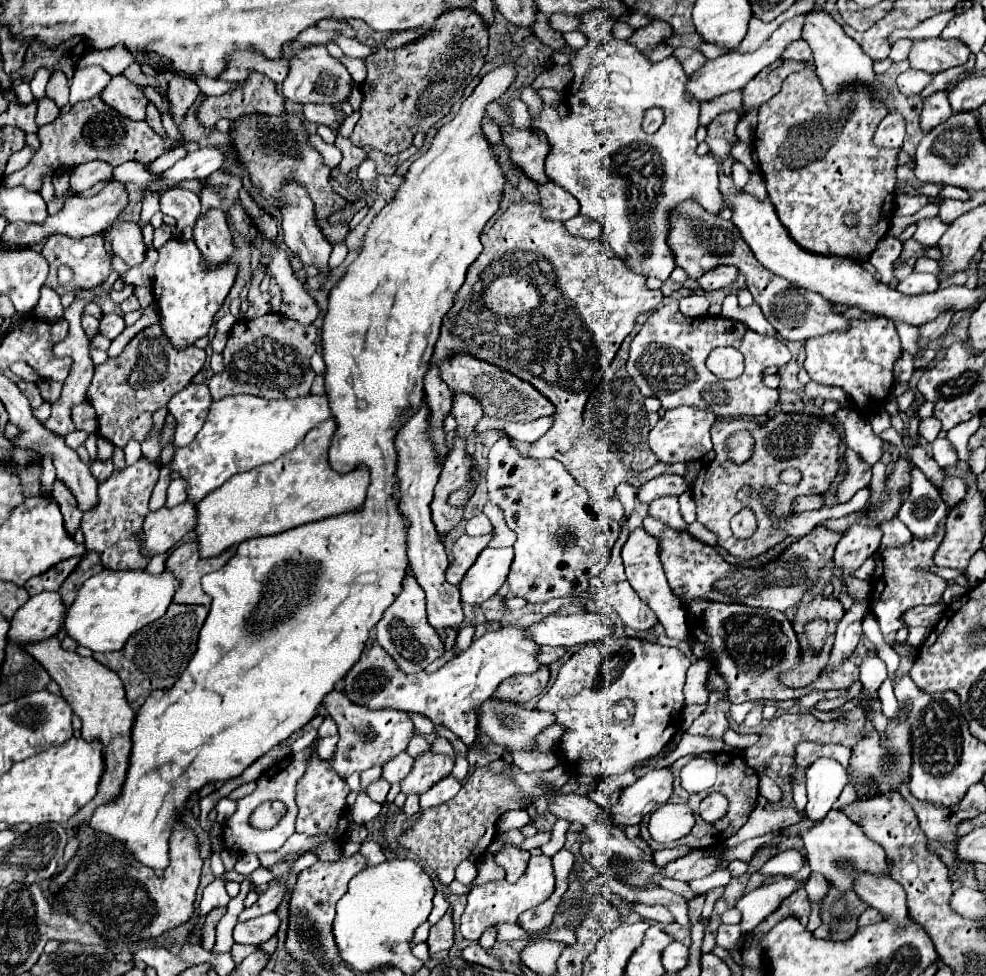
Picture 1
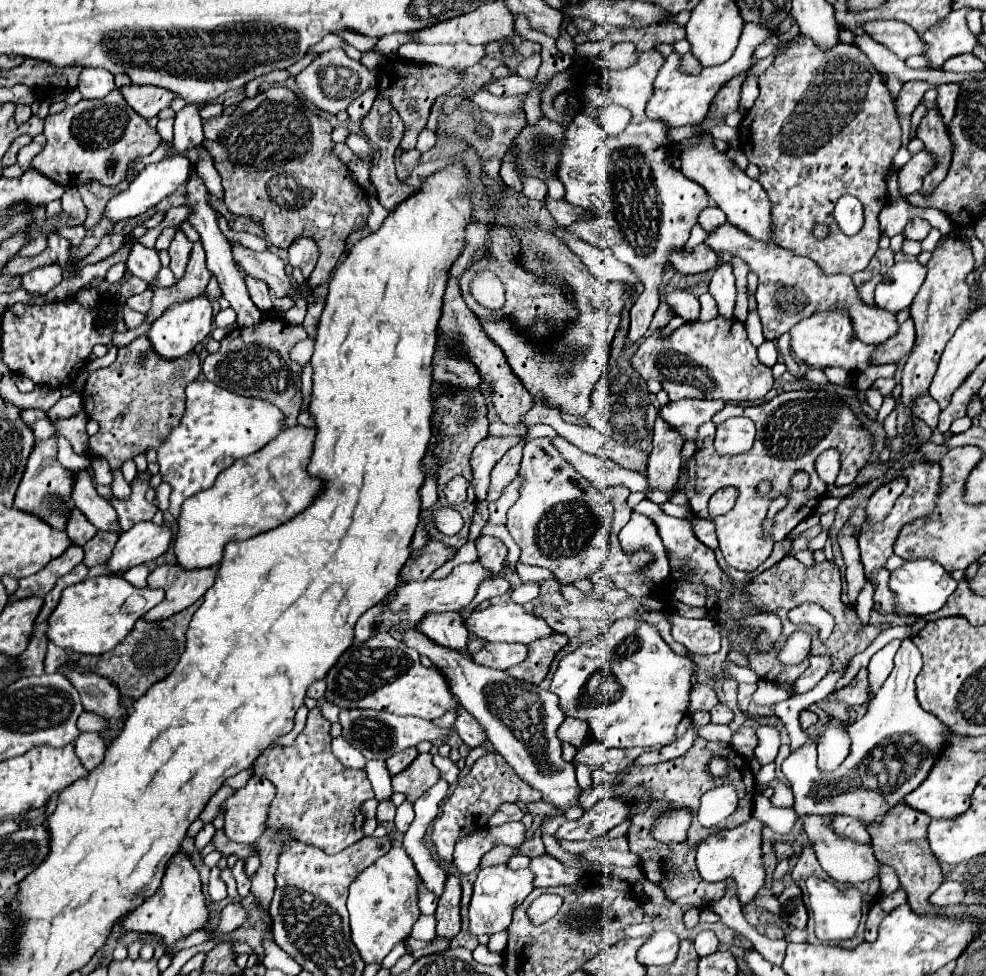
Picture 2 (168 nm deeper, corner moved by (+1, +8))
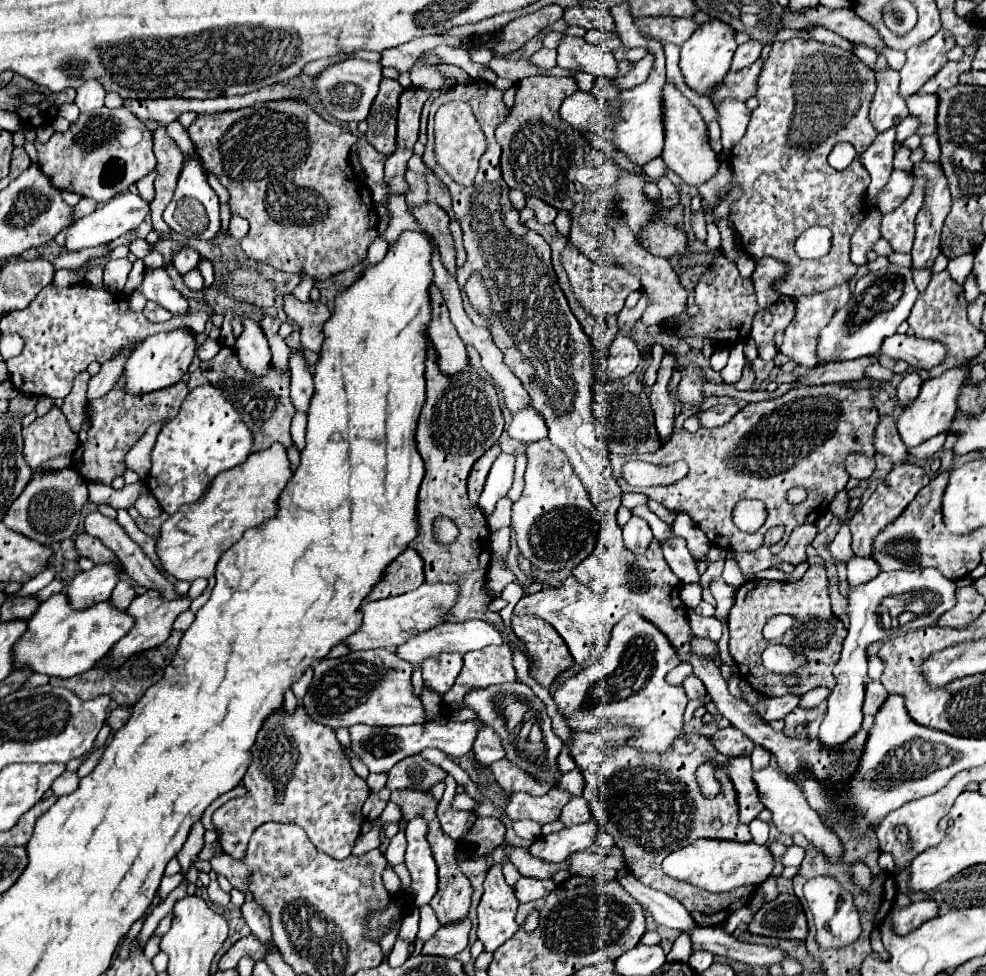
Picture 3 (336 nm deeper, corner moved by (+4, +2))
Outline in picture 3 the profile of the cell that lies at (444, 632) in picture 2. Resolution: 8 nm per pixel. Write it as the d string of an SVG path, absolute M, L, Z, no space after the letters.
M448 652L426 658L422 664L424 684L438 694L446 694L452 688L456 676L460 674L460 668L462 668L462 654Z

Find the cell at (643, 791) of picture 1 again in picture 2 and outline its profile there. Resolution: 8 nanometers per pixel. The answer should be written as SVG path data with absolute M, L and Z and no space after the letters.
M619 796L601 800L597 806L587 810L575 822L563 822L555 832L557 840L595 840L601 838L613 826L629 818L631 804L625 804Z

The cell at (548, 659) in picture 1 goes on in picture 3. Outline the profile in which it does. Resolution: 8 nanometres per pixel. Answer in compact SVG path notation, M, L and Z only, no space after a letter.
M488 646L484 650L464 654L464 666L454 686L444 694L448 708L464 708L464 694L472 686L490 686L498 682L514 682L516 668L512 664L512 652L508 646Z

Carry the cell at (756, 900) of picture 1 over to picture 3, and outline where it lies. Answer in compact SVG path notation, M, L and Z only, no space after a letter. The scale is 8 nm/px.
M790 846L786 850L786 854L782 856L782 864L784 866L798 866L802 862L802 858L804 858L804 850L800 850L798 846Z

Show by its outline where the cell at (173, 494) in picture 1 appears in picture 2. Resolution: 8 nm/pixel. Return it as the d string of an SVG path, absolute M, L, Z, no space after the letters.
M159 484L157 488L155 488L155 498L159 500L159 504L157 504L157 508L161 510L161 512L165 512L167 508L169 508L169 484Z

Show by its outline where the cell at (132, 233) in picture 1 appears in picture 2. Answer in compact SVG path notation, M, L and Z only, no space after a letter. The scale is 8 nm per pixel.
M135 242L133 244L133 250L129 254L129 260L127 260L127 270L141 278L147 286L155 286L155 280L157 280L157 274L161 270L161 262L159 262L159 252L155 248L145 248L143 244Z

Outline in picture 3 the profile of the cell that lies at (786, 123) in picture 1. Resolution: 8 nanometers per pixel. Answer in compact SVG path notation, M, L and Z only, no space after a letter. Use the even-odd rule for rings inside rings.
M792 38L786 42L774 42L770 58L762 66L756 90L760 106L752 112L744 138L732 148L730 162L734 170L734 182L742 186L744 196L738 200L736 210L730 210L730 220L738 230L742 248L752 258L774 256L790 264L790 274L780 284L782 294L790 294L794 298L816 294L846 284L856 276L858 266L850 260L850 238L864 222L864 202L870 174L862 166L860 156L878 136L868 118L874 92L874 70L870 70L854 52L816 40ZM838 142L852 142L856 148L856 158L846 170L834 170L826 160ZM816 224L832 230L832 250L824 258L802 260L794 252L794 242L804 230Z

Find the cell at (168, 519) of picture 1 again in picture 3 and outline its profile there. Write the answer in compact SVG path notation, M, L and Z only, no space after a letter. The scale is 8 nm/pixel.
M106 562L94 566L88 572L78 572L66 590L72 606L86 608L90 604L108 600L122 572L124 572L122 562Z

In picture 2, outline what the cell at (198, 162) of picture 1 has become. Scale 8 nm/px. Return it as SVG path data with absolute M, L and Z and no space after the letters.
M175 154L175 156L169 156L169 158L163 158L161 162L155 162L155 164L149 164L131 184L127 190L115 194L105 210L103 210L103 218L111 220L113 224L115 222L123 222L123 220L131 220L131 218L137 218L141 214L145 214L149 208L157 206L163 198L167 198L169 194L173 194L181 184L187 182L187 176L191 172L191 160L181 156L181 154Z

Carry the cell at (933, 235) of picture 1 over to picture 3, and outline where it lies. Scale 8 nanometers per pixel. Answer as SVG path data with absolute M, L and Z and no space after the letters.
M916 178L912 194L890 214L882 218L882 238L886 238L894 252L910 252L914 238L914 218L924 202L924 180Z

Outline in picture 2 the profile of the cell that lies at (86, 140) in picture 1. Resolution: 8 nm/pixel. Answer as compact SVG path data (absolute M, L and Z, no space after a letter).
M119 90L109 92L105 98L99 100L81 100L75 106L67 106L59 114L49 114L45 118L47 136L45 148L33 160L33 170L41 172L43 176L55 180L63 186L79 186L85 182L99 182L103 186L117 186L127 178L127 168L137 156L147 156L159 146L159 132L153 130L145 118L141 118L121 96Z

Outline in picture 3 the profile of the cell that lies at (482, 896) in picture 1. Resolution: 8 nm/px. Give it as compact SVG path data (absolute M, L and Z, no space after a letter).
M492 866L484 880L484 894L478 904L478 940L484 944L484 950L494 952L500 944L504 944L520 926L514 922L514 914L518 910L518 898L512 886L506 884L502 868Z

